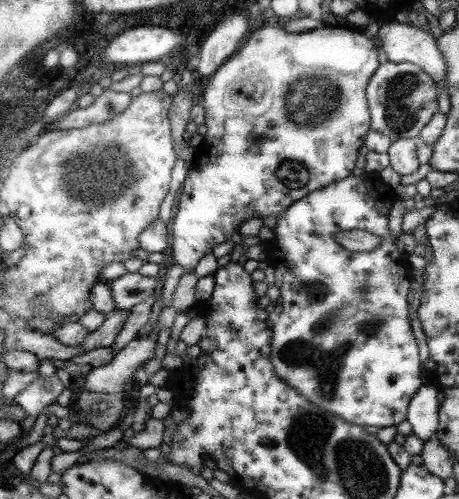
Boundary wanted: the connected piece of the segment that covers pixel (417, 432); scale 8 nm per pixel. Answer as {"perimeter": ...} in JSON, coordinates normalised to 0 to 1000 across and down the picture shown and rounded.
{"perimeter":[[[932,768],[893,800],[882,844],[898,856],[898,872],[922,886],[937,882],[952,860],[956,802],[956,778]]]}

